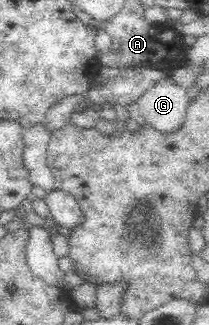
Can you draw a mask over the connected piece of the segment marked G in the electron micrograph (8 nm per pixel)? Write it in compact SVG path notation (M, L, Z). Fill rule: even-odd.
M167 76L147 88L136 103L146 124L160 134L174 134L186 122L189 105L184 88Z

